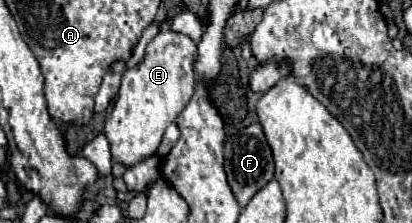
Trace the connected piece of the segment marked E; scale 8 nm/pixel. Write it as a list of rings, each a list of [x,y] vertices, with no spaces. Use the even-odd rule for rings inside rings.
[[[163,29],[149,41],[149,45],[145,49],[145,59],[139,65],[135,65],[133,69],[125,71],[125,75],[121,79],[119,95],[115,99],[115,107],[105,121],[105,137],[111,145],[113,161],[123,163],[125,167],[133,167],[133,165],[149,159],[151,155],[155,155],[167,125],[177,119],[177,115],[185,109],[185,105],[193,97],[193,91],[195,91],[193,65],[195,65],[195,61],[197,61],[197,43],[183,33],[171,33],[171,29]]]

